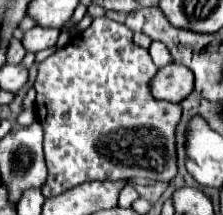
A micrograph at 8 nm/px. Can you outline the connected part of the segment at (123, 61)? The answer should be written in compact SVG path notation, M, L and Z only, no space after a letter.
M105 16L95 18L81 36L73 36L65 48L53 52L39 64L35 80L35 112L45 132L43 150L49 168L49 178L41 188L45 198L59 196L65 190L91 180L129 180L139 176L169 182L177 174L175 126L181 116L181 106L151 96L149 80L155 76L157 68L151 62L149 52L135 46L131 36L133 32L125 24Z

